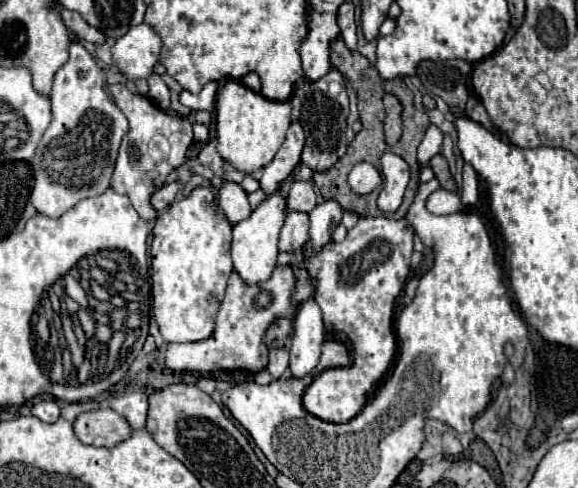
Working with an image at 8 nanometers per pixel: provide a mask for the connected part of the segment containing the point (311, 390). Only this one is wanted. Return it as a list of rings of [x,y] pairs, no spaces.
[[[360,217],[360,221],[358,221],[358,225],[356,227],[352,227],[350,231],[348,231],[348,235],[346,235],[346,239],[342,241],[342,243],[336,243],[336,241],[328,241],[318,253],[314,253],[314,255],[310,255],[310,257],[306,257],[304,255],[304,251],[296,251],[296,253],[280,253],[278,255],[278,263],[280,265],[292,265],[292,267],[296,267],[296,269],[306,269],[308,273],[310,273],[310,277],[314,279],[314,287],[316,287],[316,293],[314,293],[314,301],[320,305],[320,309],[322,309],[322,319],[324,319],[324,331],[326,333],[344,333],[346,337],[348,337],[348,341],[350,341],[350,345],[352,345],[352,365],[350,367],[344,367],[344,369],[340,369],[340,373],[338,375],[334,375],[333,368],[327,369],[323,371],[319,376],[312,381],[312,385],[306,389],[306,393],[304,393],[304,407],[308,409],[308,413],[312,413],[314,417],[318,417],[318,419],[322,419],[322,421],[330,421],[330,423],[348,423],[350,419],[354,419],[360,411],[362,411],[362,407],[366,405],[366,401],[368,401],[368,395],[372,393],[372,389],[378,385],[378,381],[384,377],[390,370],[392,363],[396,355],[396,337],[393,329],[393,311],[394,311],[394,299],[400,295],[400,291],[402,291],[402,287],[404,287],[404,281],[406,281],[406,277],[408,277],[408,271],[410,271],[410,257],[412,257],[412,239],[414,239],[414,231],[408,227],[408,223],[406,223],[406,219],[388,219],[388,217]]]

